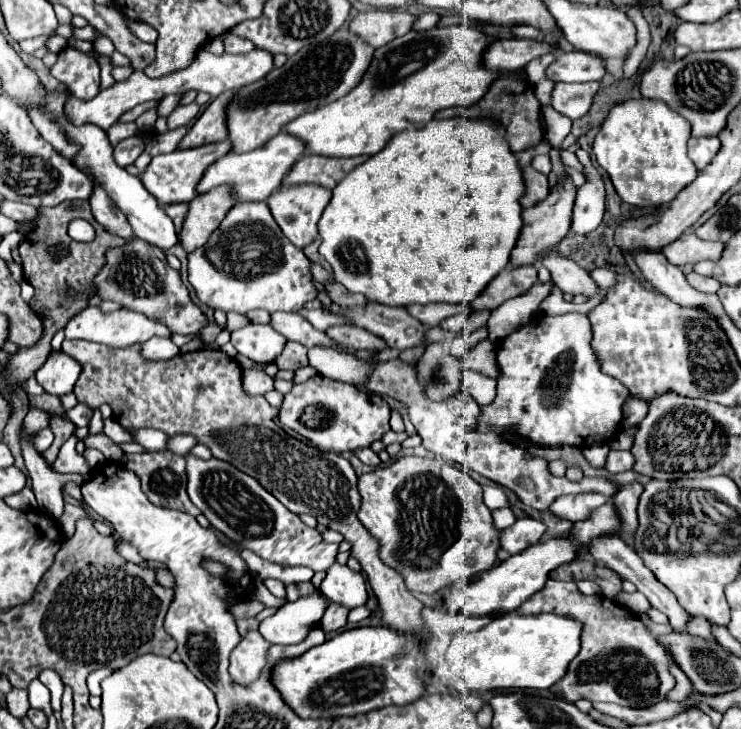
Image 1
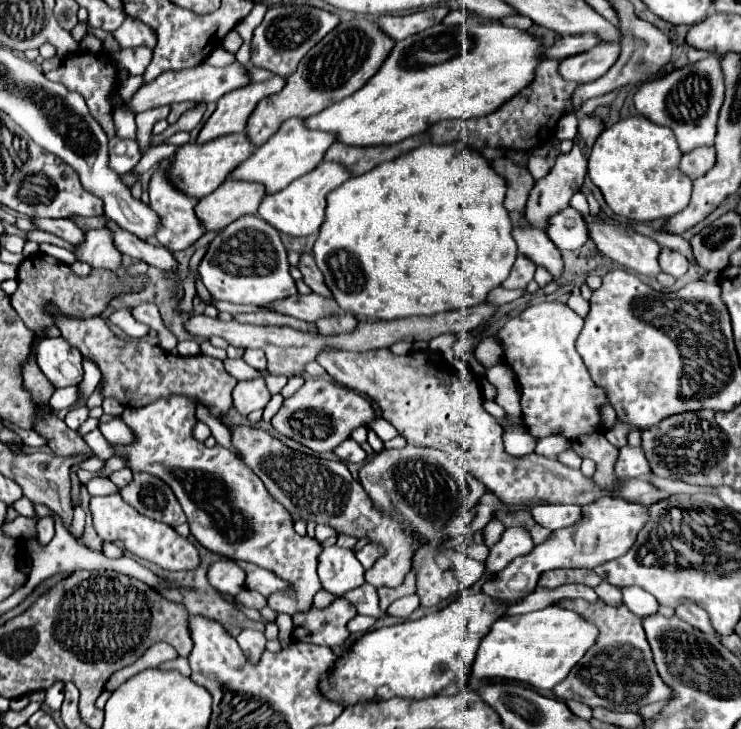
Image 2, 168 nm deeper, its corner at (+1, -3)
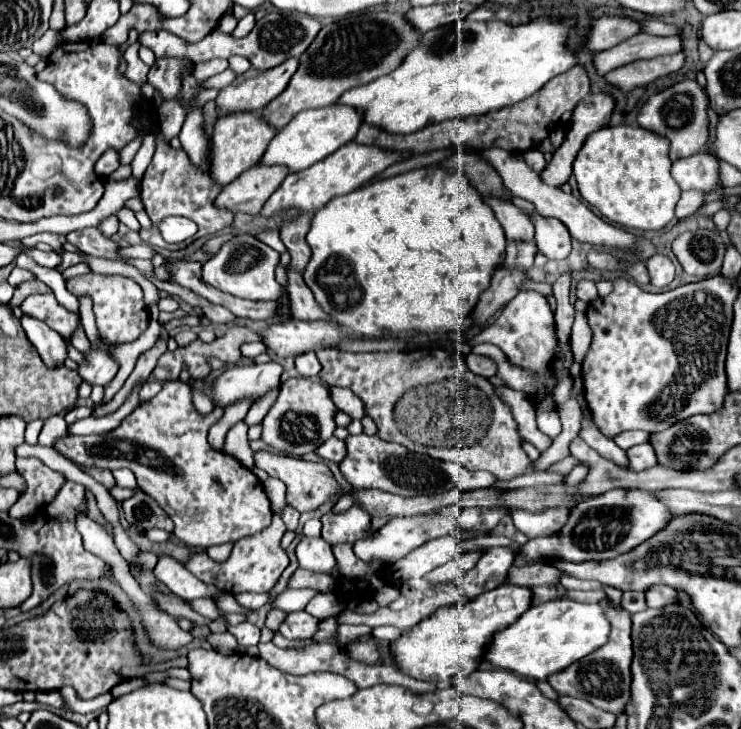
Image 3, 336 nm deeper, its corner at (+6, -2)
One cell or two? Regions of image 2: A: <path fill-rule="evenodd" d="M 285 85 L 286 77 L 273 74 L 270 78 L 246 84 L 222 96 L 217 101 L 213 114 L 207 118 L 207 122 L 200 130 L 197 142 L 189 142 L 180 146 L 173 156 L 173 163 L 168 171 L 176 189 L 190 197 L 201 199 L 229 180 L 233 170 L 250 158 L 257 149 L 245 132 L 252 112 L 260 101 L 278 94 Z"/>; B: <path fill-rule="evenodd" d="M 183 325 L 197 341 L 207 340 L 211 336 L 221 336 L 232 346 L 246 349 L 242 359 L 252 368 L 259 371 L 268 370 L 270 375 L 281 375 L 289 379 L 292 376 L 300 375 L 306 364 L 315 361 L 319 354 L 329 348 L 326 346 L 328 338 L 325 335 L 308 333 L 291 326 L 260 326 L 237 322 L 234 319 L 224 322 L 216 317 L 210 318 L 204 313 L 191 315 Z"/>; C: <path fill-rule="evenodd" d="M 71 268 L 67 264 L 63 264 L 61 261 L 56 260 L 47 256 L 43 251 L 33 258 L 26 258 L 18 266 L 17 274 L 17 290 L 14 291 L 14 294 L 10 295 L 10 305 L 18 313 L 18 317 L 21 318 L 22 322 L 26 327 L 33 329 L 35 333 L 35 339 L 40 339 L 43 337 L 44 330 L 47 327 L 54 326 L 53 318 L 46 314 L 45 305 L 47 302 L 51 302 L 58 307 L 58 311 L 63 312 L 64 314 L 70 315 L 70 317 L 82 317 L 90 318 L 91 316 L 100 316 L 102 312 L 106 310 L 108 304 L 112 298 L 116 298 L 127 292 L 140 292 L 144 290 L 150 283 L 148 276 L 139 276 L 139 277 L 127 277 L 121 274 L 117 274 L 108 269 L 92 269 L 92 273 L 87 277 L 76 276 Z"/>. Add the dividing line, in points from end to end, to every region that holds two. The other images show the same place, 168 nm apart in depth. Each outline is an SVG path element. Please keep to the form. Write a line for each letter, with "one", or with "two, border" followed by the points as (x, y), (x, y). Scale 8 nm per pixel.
A: two, border (244, 131), (225, 133), (204, 143), (196, 142)
B: two, border (246, 349), (258, 348), (266, 358), (267, 369)
C: one

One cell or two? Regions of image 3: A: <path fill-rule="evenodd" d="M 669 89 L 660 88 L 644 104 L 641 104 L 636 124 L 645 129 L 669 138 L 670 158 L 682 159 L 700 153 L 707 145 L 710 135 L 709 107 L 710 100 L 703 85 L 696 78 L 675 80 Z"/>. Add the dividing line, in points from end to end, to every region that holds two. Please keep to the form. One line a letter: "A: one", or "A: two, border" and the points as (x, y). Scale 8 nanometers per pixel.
A: one

